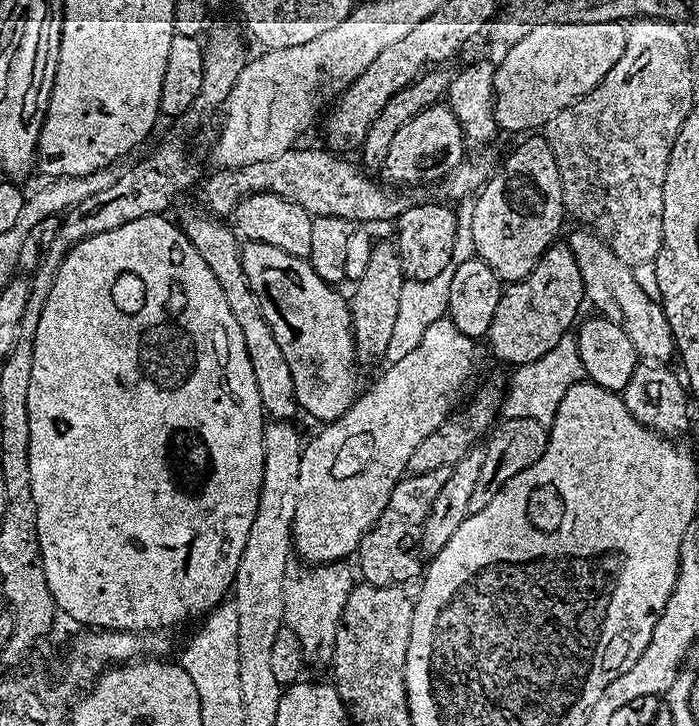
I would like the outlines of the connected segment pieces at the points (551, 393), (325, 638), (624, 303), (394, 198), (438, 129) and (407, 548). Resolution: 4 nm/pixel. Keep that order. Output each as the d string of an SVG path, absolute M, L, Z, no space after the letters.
M571 335L564 336L558 343L549 350L541 360L535 360L529 364L521 364L515 369L516 372L506 384L506 395L502 400L502 412L505 417L511 418L534 418L539 424L551 425L552 419L556 416L560 403L564 396L571 390L573 384L577 383L584 376L584 366L580 361L580 350L576 347L575 339Z
M343 561L317 565L307 569L300 578L291 579L285 585L284 624L296 634L302 642L307 659L327 663L331 661L333 646L336 644L337 626L345 609L346 598L355 587L351 570Z
M587 230L579 231L570 233L566 243L582 274L585 301L589 305L592 303L603 319L613 320L627 334L630 342L634 342L637 357L648 362L668 362L671 356L673 359L677 355L676 339L660 301L650 298L650 294L638 286L633 265L622 262L622 258L606 246L602 237Z
M293 146L287 148L278 158L270 158L266 162L254 162L245 168L222 168L213 171L213 176L208 181L203 181L199 189L203 211L217 217L228 218L235 213L236 208L247 196L253 196L255 192L269 192L278 194L278 198L286 198L286 202L294 202L302 206L311 216L333 216L334 218L346 218L356 226L368 226L364 224L376 224L379 220L395 221L406 209L410 207L410 200L399 196L396 192L387 192L376 180L371 180L369 173L359 163L351 164L351 159L337 154L331 150L320 148L300 148Z
M444 102L431 104L395 132L382 172L396 184L420 184L423 180L443 182L466 159L464 148L464 131L454 110Z
M439 468L430 470L426 474L405 474L394 486L382 514L374 523L370 531L364 534L360 540L358 557L360 556L360 572L363 583L373 584L374 586L397 586L407 585L407 580L412 580L421 575L422 572L422 553L420 551L420 535L426 522L426 516L430 506L434 506L434 498L442 491L442 486L446 483L446 478L450 478L450 468Z

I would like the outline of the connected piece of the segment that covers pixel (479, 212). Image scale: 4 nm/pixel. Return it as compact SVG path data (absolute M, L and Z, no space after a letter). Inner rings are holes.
M524 138L480 189L472 208L475 255L486 261L504 282L526 278L547 248L557 243L560 223L566 217L560 171L547 140Z

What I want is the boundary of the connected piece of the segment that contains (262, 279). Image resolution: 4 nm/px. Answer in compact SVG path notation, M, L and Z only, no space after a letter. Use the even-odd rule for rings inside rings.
M257 240L245 243L242 248L242 270L246 270L250 290L254 290L258 306L262 306L262 314L266 322L270 322L270 330L274 330L274 339L278 341L278 346L282 346L282 354L286 354L286 362L290 362L297 405L303 411L305 408L319 422L337 420L358 399L358 353L356 340L352 336L352 310L349 301L345 297L343 300L333 285L318 278L305 257L286 254L286 250L278 250L278 246L266 246Z

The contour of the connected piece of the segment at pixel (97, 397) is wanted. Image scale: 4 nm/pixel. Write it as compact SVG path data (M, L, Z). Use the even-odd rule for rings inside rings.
M163 215L138 218L134 222L126 222L126 226L122 226L118 230L91 236L68 249L66 258L54 278L50 298L46 298L42 319L38 321L38 334L34 338L34 374L30 374L28 409L30 410L30 486L34 486L34 502L38 514L38 542L42 550L46 582L50 586L50 594L54 598L57 609L63 615L65 612L70 619L84 624L80 626L87 626L92 630L156 634L159 633L159 628L172 628L175 624L190 619L191 616L200 618L210 613L229 595L232 579L236 577L238 562L242 558L242 550L246 550L246 538L250 538L250 526L254 526L254 514L258 510L262 470L264 469L266 417L262 402L258 398L254 370L250 370L246 342L242 342L242 330L238 330L238 322L234 322L234 314L230 314L230 306L226 306L226 298L222 298L222 286L218 286L214 274L210 274L210 266L206 266L206 262L202 262L202 254L198 254L198 250L194 250L194 246L185 238L183 231L173 221L172 225L170 221L164 219L168 218Z

